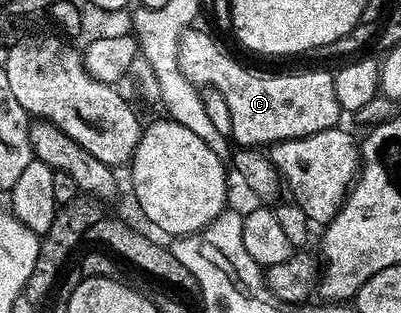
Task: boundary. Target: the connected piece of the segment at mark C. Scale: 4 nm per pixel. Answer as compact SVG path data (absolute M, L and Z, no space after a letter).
M190 28L182 32L178 64L183 76L198 88L209 85L225 101L229 113L231 138L238 147L268 148L274 142L295 140L329 130L342 120L343 111L335 98L333 74L325 70L301 70L298 74L268 74L252 70L232 58L205 30Z

